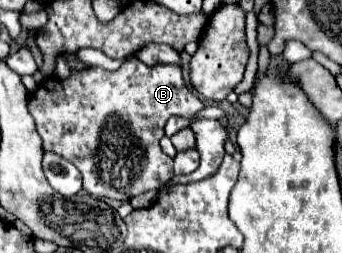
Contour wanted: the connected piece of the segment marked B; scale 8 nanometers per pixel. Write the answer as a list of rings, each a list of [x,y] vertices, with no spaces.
[[[129,57],[117,71],[89,67],[73,71],[67,81],[45,79],[29,99],[29,113],[35,119],[37,132],[43,139],[45,151],[55,151],[71,161],[83,175],[83,189],[93,197],[127,201],[133,195],[149,189],[157,191],[173,177],[173,159],[159,147],[163,125],[171,115],[193,117],[203,109],[201,99],[185,85],[181,67],[155,65],[147,67],[137,57]]]

